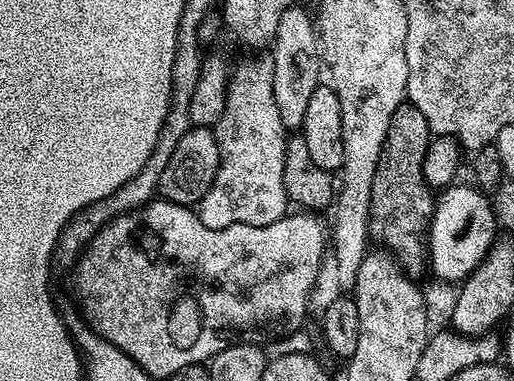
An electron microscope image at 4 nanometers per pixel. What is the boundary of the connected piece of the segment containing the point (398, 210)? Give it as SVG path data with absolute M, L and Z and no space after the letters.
M406 101L391 113L391 125L387 125L387 137L375 169L375 181L371 185L371 209L369 229L374 240L381 239L380 246L396 259L401 270L410 277L426 274L427 240L429 222L433 220L434 192L425 184L423 157L431 132L427 117Z

